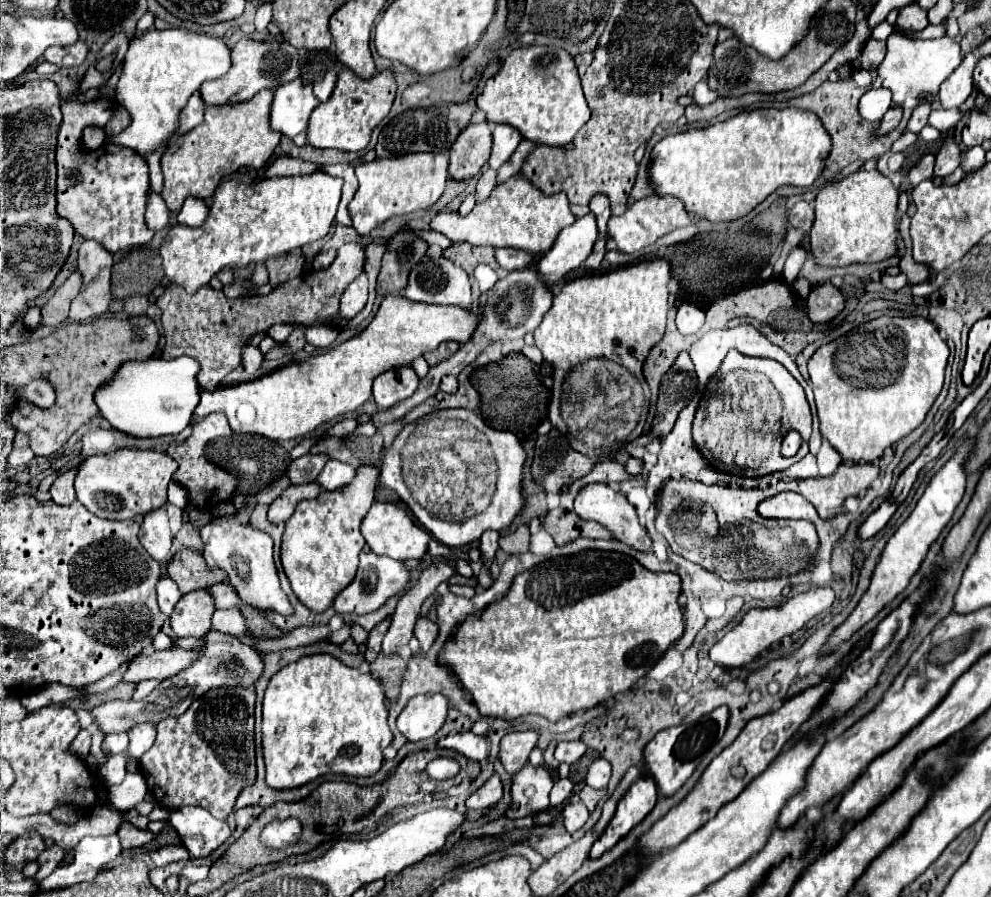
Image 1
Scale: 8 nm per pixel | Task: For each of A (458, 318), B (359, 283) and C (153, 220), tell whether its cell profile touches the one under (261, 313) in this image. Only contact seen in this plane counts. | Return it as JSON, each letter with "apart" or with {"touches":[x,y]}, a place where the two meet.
{"A":{"touches":[211,389]},"B":{"touches":[344,290]},"C":"apart"}

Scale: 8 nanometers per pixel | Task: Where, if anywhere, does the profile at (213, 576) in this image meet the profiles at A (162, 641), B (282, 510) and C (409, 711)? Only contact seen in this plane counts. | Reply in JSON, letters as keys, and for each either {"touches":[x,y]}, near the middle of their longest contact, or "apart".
{"A":"apart","B":"apart","C":"apart"}

